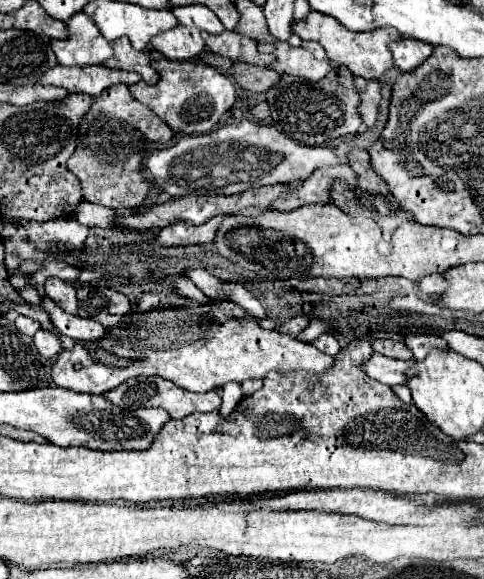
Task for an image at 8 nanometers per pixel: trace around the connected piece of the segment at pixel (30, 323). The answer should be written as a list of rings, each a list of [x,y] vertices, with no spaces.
[[[20,315],[20,317],[16,319],[16,325],[20,325],[20,331],[26,333],[26,335],[34,335],[34,333],[40,329],[40,323],[38,323],[38,321],[28,319],[28,317],[24,317],[24,315]]]

